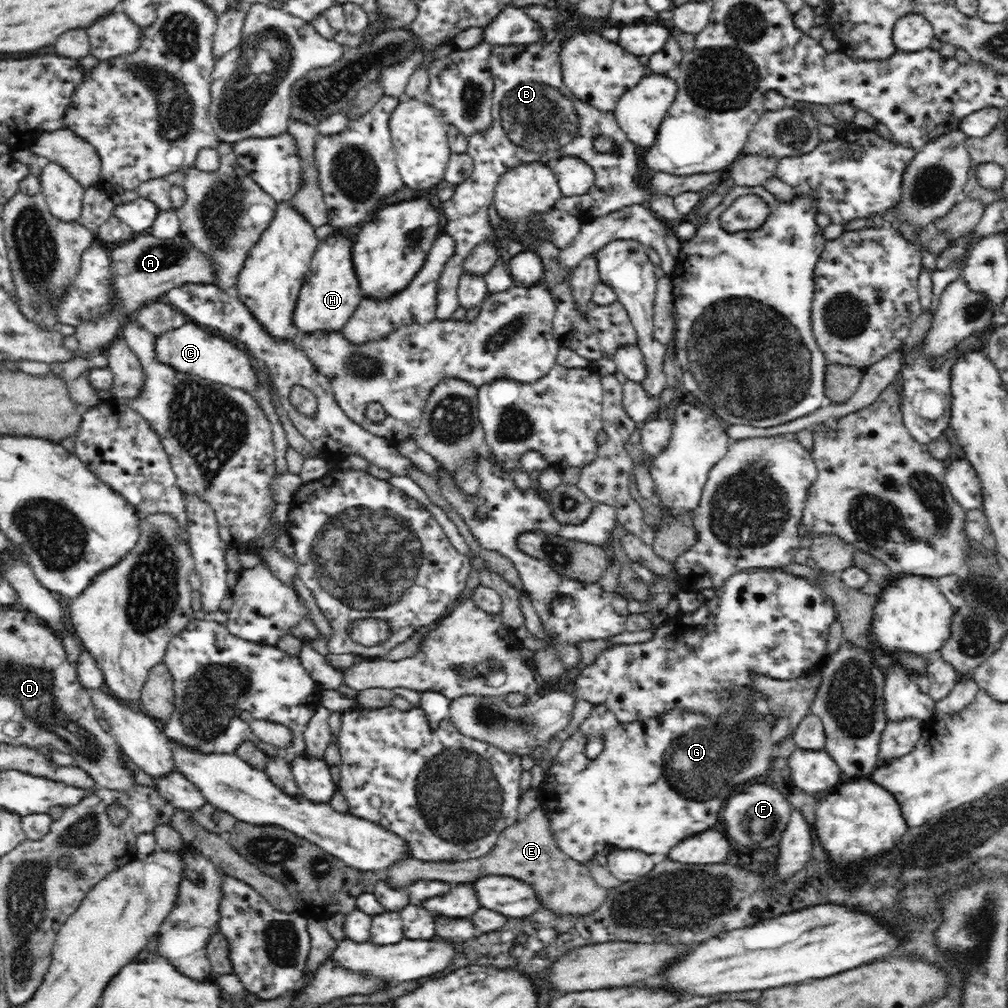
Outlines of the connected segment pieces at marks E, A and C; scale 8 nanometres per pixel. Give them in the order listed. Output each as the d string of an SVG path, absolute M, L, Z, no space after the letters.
M543 806L536 808L523 821L518 821L502 832L498 842L484 860L470 860L470 864L426 864L420 860L400 860L394 866L376 873L377 879L384 880L394 888L406 888L418 880L440 880L440 882L474 882L482 876L511 876L532 885L540 906L560 915L590 915L605 901L607 891L590 876L588 866L572 860L558 848L551 836L550 819Z
M143 233L136 238L134 237L130 242L109 247L109 251L111 255L111 304L107 305L103 314L96 319L82 320L76 327L76 334L74 335L78 339L79 354L85 364L90 363L90 358L95 353L105 351L111 345L111 342L118 338L118 334L124 331L124 324L131 320L138 311L145 308L148 303L163 300L166 293L174 290L174 288L180 288L183 284L206 283L211 278L210 262L207 262L206 255L202 255L202 252L190 247L190 243L186 242L186 238L182 238L182 236L174 239L159 239L148 233Z
M187 323L175 330L167 331L165 334L154 340L155 361L162 364L163 367L171 368L178 374L198 376L212 382L230 386L232 388L240 388L245 390L261 403L264 414L270 420L270 429L273 434L274 464L277 474L284 474L289 471L285 452L289 447L285 432L280 422L276 409L272 404L271 396L265 385L257 380L256 373L250 363L249 353L236 347L232 343L211 335L206 330L194 323Z

